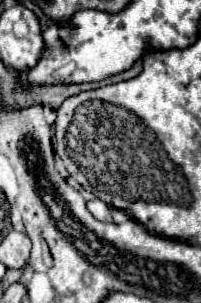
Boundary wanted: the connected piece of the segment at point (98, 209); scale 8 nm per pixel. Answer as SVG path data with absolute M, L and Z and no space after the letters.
M95 198L95 200L87 202L87 208L89 208L89 210L91 210L91 214L95 214L95 218L99 218L101 222L113 222L113 218L111 218L113 208L111 208L109 204L105 204L103 200Z

